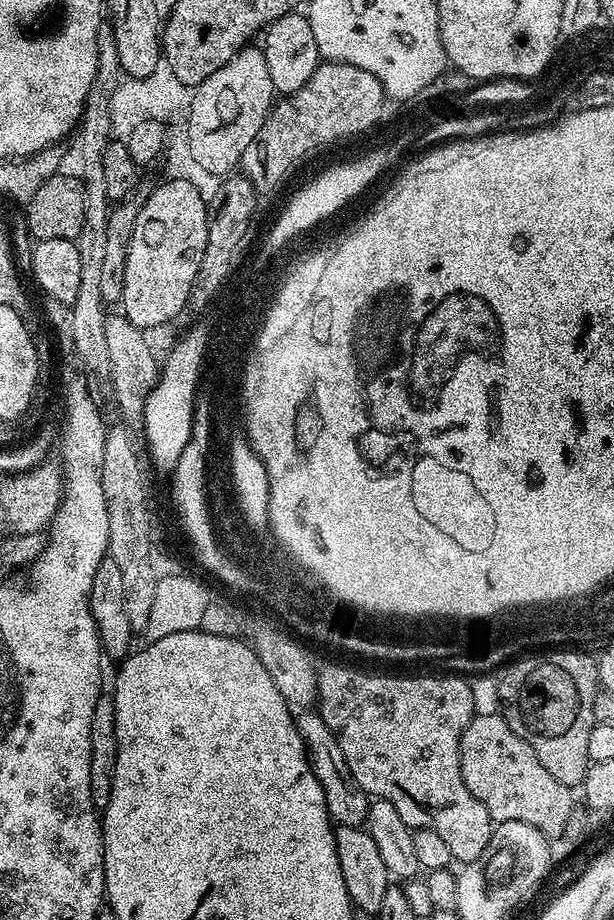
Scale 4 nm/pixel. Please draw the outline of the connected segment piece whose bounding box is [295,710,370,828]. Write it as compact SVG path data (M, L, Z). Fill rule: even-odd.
M301 711L295 717L295 721L298 734L304 740L304 749L308 751L308 761L312 763L314 774L322 786L322 794L326 798L329 817L337 825L345 824L351 828L361 827L368 818L370 797L348 775L346 758L342 758L342 750L338 746L338 738L334 738L330 726L326 726L326 722L322 722L319 711Z

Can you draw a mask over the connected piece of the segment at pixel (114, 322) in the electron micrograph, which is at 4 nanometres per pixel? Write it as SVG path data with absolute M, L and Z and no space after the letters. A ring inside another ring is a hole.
M122 312L106 314L104 331L110 357L111 374L108 380L112 384L116 404L123 416L121 419L125 423L137 425L143 419L147 397L158 381L159 361L152 356L145 331L134 326Z

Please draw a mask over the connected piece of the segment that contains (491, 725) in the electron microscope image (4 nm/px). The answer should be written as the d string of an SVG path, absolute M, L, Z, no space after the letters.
M503 715L473 716L460 739L462 782L486 806L493 821L526 822L542 835L563 837L573 821L573 789L553 778L538 762L538 754L505 722Z

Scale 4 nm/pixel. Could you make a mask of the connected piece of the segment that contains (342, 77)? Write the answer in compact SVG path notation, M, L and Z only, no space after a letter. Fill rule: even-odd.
M321 62L302 90L277 99L264 119L256 141L242 154L239 167L257 193L272 192L303 169L309 153L329 147L336 137L373 125L385 115L384 87L370 70L339 62Z

